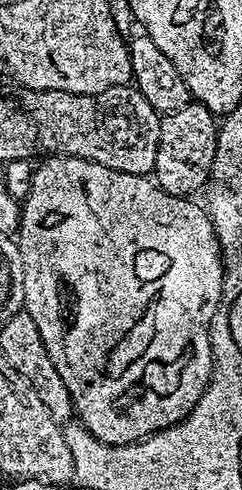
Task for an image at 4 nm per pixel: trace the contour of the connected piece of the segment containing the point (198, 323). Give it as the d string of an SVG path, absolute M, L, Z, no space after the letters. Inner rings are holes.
M51 157L40 163L43 164L38 164L34 168L31 191L21 203L19 230L17 232L17 238L19 238L19 255L23 258L22 306L29 313L29 317L33 317L34 323L37 324L37 333L41 333L41 341L45 345L45 349L49 353L49 357L53 361L57 373L61 373L61 381L65 381L65 389L75 406L75 415L78 422L94 439L99 439L102 443L110 443L112 445L134 443L137 437L153 435L157 431L163 431L166 427L175 426L175 424L180 423L182 419L186 419L191 414L191 411L199 403L199 398L207 392L207 387L211 383L211 372L215 369L215 358L213 357L213 349L211 348L211 325L216 322L218 315L215 314L219 311L219 302L223 299L223 291L225 292L225 268L223 266L223 257L219 250L219 239L215 235L215 227L211 223L210 214L206 210L202 211L197 204L191 203L195 201L192 201L190 198L165 193L160 189L158 183L142 175L130 175L124 171L114 171L100 163L90 163L87 159Z

